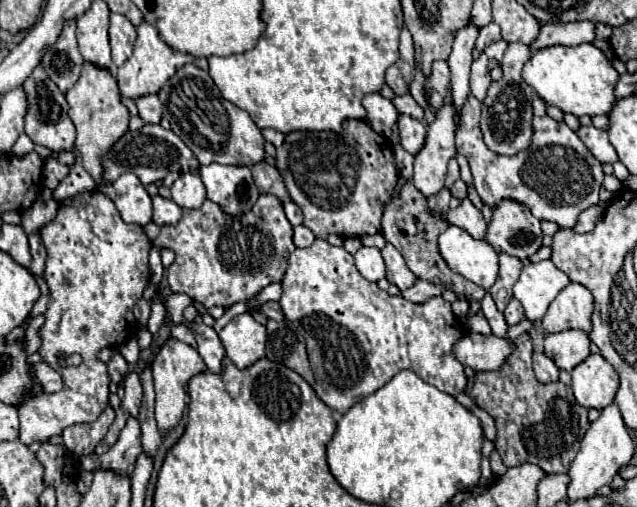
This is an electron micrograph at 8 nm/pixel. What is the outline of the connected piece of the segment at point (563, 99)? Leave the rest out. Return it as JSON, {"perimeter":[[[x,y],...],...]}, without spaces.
{"perimeter":[[[591,43],[577,47],[553,45],[539,49],[523,67],[523,79],[535,89],[535,93],[549,105],[559,107],[565,113],[581,115],[607,115],[615,105],[615,85],[619,73],[613,69],[607,55]]]}

